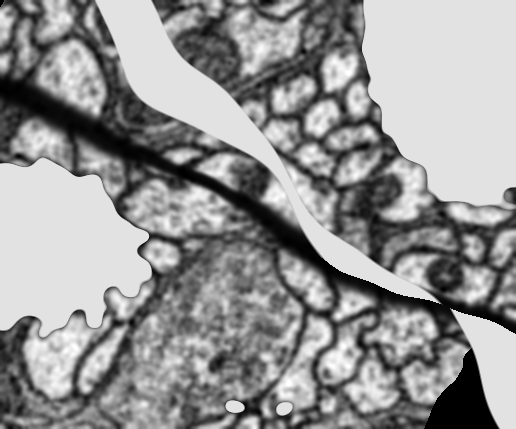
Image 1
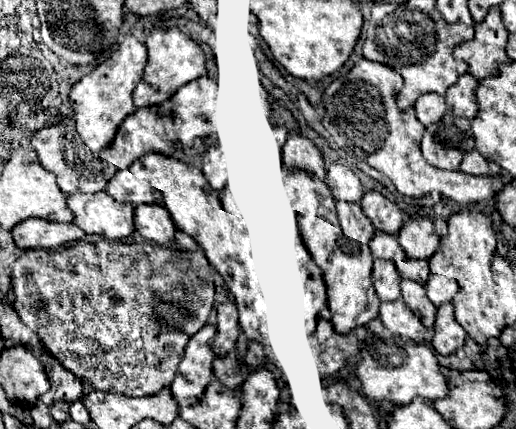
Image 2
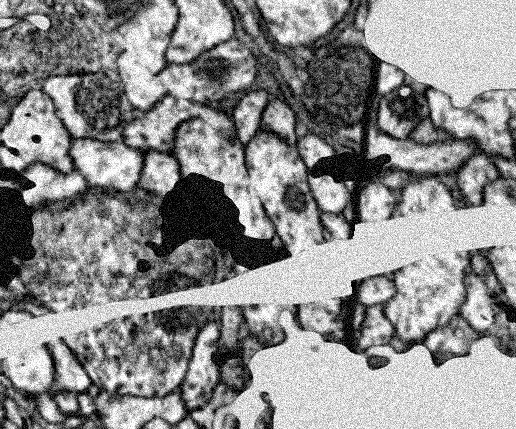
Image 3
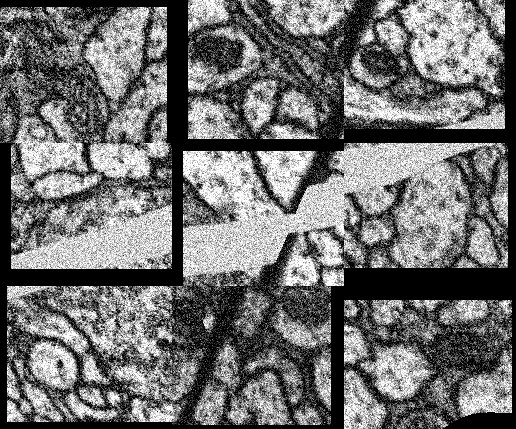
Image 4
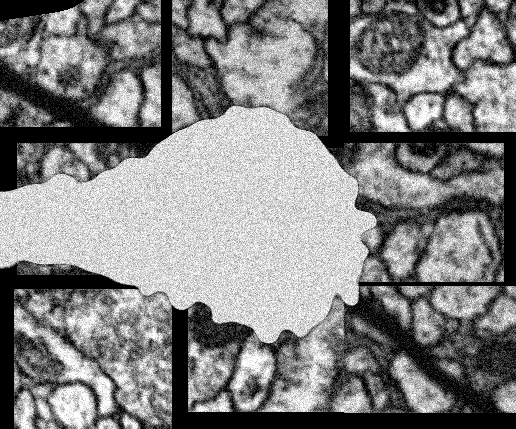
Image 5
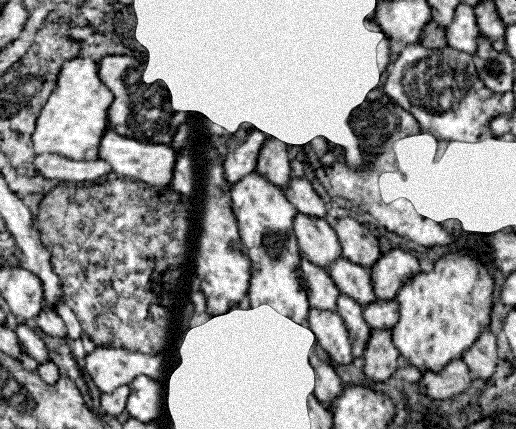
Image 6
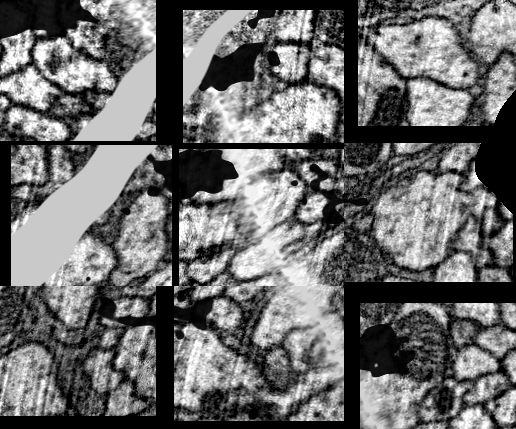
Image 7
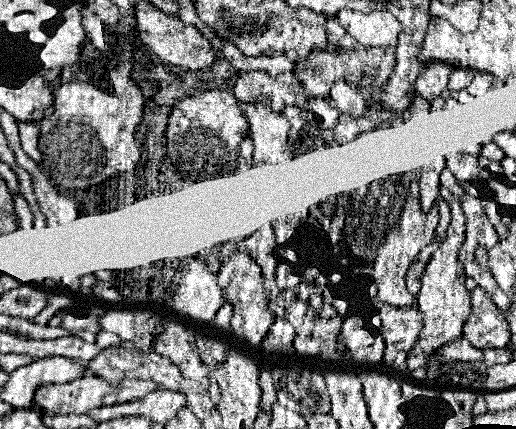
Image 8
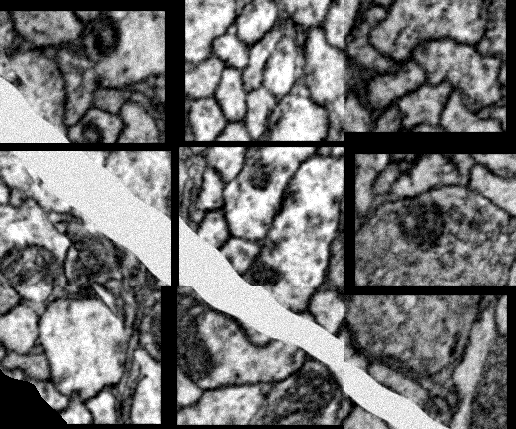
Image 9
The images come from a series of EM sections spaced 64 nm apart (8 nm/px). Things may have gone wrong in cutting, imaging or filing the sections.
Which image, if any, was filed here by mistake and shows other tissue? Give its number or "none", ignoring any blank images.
8

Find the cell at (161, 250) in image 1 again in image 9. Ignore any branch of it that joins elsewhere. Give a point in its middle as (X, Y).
(330, 310)

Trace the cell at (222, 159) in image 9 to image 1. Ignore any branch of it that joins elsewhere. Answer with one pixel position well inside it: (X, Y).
(286, 135)

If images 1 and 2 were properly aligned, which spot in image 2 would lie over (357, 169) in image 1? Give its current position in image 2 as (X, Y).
(401, 324)

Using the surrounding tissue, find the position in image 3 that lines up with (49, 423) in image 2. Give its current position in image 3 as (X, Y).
(58, 420)

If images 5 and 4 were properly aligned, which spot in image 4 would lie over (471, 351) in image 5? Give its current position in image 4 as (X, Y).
(430, 338)

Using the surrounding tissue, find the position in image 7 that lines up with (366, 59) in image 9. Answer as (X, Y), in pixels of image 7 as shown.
(64, 168)

